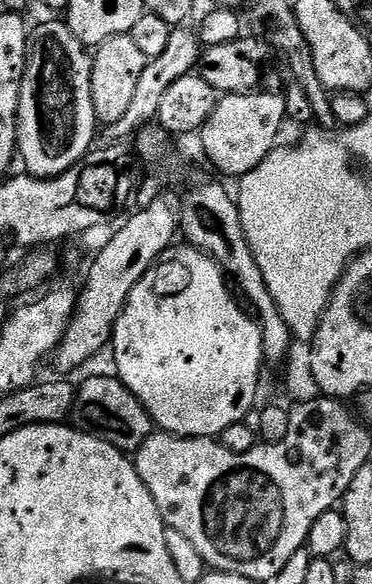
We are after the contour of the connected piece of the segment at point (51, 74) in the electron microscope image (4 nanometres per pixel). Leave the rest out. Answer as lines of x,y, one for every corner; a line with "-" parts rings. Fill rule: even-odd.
65,21
46,22
29,31
30,45
26,48
26,71
18,105
18,149
20,162
26,165
25,173
36,178
55,178
72,168
90,153
94,142
96,119
92,108
91,51
68,29

